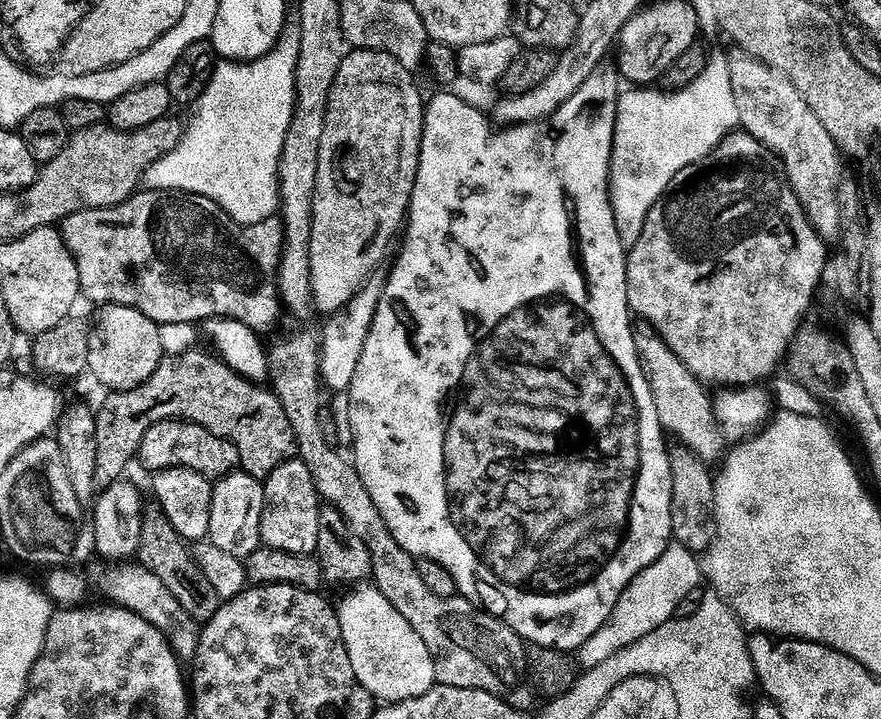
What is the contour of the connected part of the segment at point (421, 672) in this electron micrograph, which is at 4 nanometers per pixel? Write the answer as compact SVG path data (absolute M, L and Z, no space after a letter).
M360 586L349 592L340 608L338 604L338 636L361 686L377 701L384 700L380 702L413 700L430 691L436 684L434 662L426 642L414 634L410 622L374 586Z

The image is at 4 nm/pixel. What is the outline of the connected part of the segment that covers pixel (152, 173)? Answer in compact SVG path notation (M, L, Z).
M288 30L265 56L247 62L217 63L208 88L194 105L196 113L172 152L148 168L143 183L161 192L193 192L220 205L239 224L257 224L273 219L282 204L280 159L286 136L296 114L296 67L300 54L300 37Z

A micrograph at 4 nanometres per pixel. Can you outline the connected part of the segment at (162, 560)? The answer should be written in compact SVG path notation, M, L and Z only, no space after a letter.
M148 502L143 505L143 509L144 525L138 551L139 563L147 571L153 572L161 580L162 586L166 586L166 590L170 590L170 594L174 594L174 602L178 602L190 618L199 622L206 622L210 618L214 618L214 614L218 614L222 603L218 590L214 590L214 586L210 586L210 582L206 582L206 574L202 574L202 570L197 567L186 549L185 543L180 539L180 535L174 530L174 526L170 526L160 505Z

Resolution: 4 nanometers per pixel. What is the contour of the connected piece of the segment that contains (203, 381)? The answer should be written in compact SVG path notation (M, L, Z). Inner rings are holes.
M198 350L184 352L180 356L165 355L158 370L142 386L129 392L114 392L105 395L104 405L100 412L95 413L96 418L96 465L94 466L93 489L105 490L112 484L121 481L131 460L137 459L142 438L150 426L163 420L186 420L190 424L197 424L210 434L228 440L240 455L240 468L243 472L258 481L267 480L278 466L287 460L297 459L296 435L294 426L290 426L290 418L286 418L286 410L282 402L276 397L275 391L266 390L267 387L249 380L233 372L223 362L212 362L208 357L202 356Z

